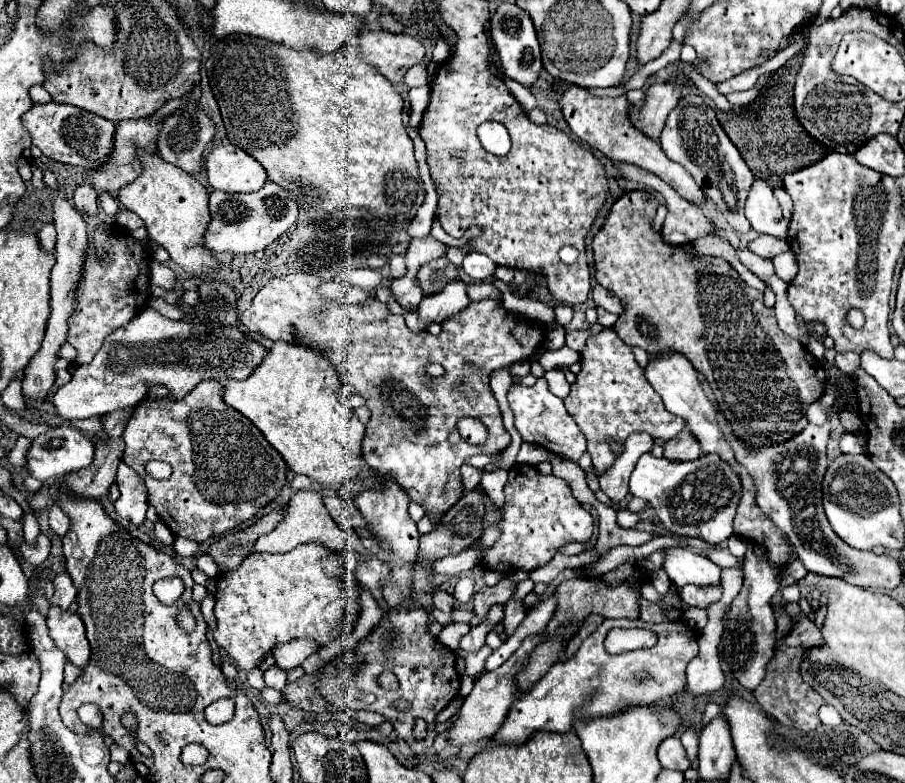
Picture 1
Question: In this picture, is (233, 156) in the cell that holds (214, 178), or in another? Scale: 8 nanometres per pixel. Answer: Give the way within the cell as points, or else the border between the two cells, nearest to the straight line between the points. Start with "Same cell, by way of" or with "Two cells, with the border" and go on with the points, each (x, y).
Same cell, by way of (225, 168)

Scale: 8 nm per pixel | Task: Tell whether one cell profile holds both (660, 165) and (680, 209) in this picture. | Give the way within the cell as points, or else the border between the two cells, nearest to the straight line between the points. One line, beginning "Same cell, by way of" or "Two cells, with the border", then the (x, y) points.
Two cells, with the border (611, 160), (632, 163), (646, 169), (648, 172), (654, 173), (657, 177), (663, 179), (665, 183), (668, 183), (681, 197), (695, 204)

